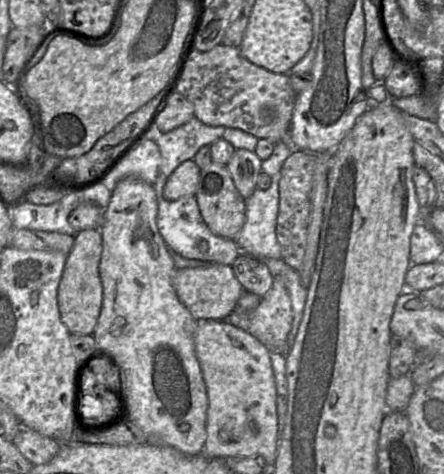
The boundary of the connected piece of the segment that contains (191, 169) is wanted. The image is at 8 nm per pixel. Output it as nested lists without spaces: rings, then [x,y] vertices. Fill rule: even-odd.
[[[194,159],[181,163],[170,175],[164,188],[164,196],[170,201],[184,196],[195,196],[201,170]]]

